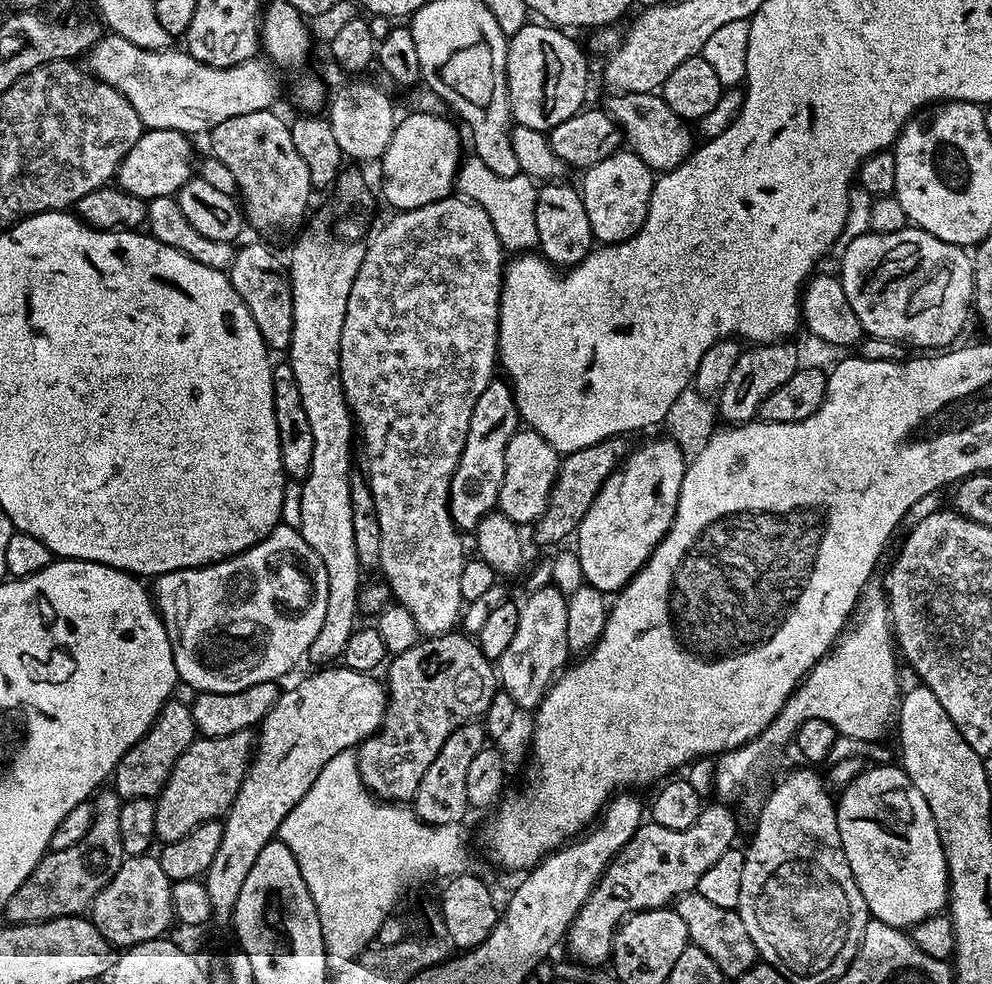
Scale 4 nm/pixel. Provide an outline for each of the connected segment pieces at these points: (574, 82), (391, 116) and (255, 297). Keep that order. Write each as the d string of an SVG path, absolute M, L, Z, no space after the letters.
M527 22L508 40L508 100L511 108L511 119L516 124L530 130L545 134L551 132L558 122L566 122L575 112L585 107L584 95L588 92L588 60L584 57L585 49L571 40L567 31L544 22Z
M345 83L331 93L326 104L326 119L330 122L330 130L334 130L334 138L343 150L345 157L351 160L379 161L383 157L386 146L390 146L390 138L398 123L398 115L392 109L392 100L380 88L372 84Z
M248 244L245 248L236 248L236 257L227 274L234 290L238 290L238 298L246 302L246 310L250 310L265 344L272 350L287 350L294 326L294 306L292 281L288 278L285 261L280 261L264 244Z

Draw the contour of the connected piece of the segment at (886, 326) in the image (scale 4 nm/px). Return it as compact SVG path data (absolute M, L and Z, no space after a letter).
M905 226L894 233L876 233L866 231L863 236L856 237L850 242L843 255L839 257L840 272L838 271L838 279L845 291L846 298L849 299L850 307L854 310L854 314L858 316L858 322L861 323L863 331L868 336L877 336L878 338L886 338L893 340L894 343L901 346L909 346L913 344L916 348L924 348L920 350L944 350L953 343L952 339L959 334L964 328L964 319L970 316L970 305L973 303L972 298L972 256L969 255L961 245L951 244L942 238L938 238L934 234L930 234L925 228L915 226Z

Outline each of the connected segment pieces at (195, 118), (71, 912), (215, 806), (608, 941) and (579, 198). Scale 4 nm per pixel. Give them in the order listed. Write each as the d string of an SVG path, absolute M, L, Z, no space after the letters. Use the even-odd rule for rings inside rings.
M115 34L101 35L92 51L87 53L87 71L96 79L106 82L118 94L122 94L138 110L138 118L145 129L169 128L185 134L192 132L207 133L218 122L226 122L226 118L238 118L238 114L254 114L263 108L271 109L276 100L276 84L272 81L273 69L263 59L247 60L230 68L215 68L198 62L187 50L150 50L142 46L134 46L134 42L126 42L126 38Z
M115 794L99 796L94 800L96 817L86 838L66 850L49 851L28 875L26 882L22 882L16 893L3 904L2 912L8 924L39 924L41 920L63 916L84 916L91 909L94 898L110 882L110 878L118 874L126 859L124 836L120 833L122 801Z
M251 731L215 738L197 738L178 758L170 778L154 800L152 828L160 842L169 844L207 820L220 820L234 802L254 755Z
M716 802L720 804L710 803L703 809L703 811L698 814L697 821L694 822L689 829L686 830L668 830L665 826L660 826L653 822L641 823L639 830L630 838L630 842L626 842L626 846L621 852L612 859L612 863L605 868L604 873L600 876L600 881L594 886L594 890L586 898L586 902L582 907L576 912L576 917L574 922L568 928L568 935L566 937L566 945L581 960L584 964L600 964L609 959L612 954L612 934L628 919L629 915L633 912L645 912L651 908L663 908L665 906L671 905L675 901L677 896L685 896L687 892L693 891L695 889L698 878L702 878L702 874L706 874L706 870L710 870L710 866L714 866L714 862L718 862L718 858L722 858L722 854L726 854L728 848L733 847L734 841L732 840L736 836L736 816L731 812L729 805L724 802Z
M544 182L537 187L537 209L534 213L537 222L536 243L539 255L549 264L567 270L594 251L594 237L581 189L560 183L564 182Z

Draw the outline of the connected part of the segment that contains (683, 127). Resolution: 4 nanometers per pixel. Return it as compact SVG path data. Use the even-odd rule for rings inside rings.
M623 92L612 94L606 105L606 111L612 121L620 127L627 147L646 162L653 173L663 174L676 168L694 150L692 144L693 129L670 106L664 104L663 95L656 92L632 93ZM688 128L691 128L688 129Z

